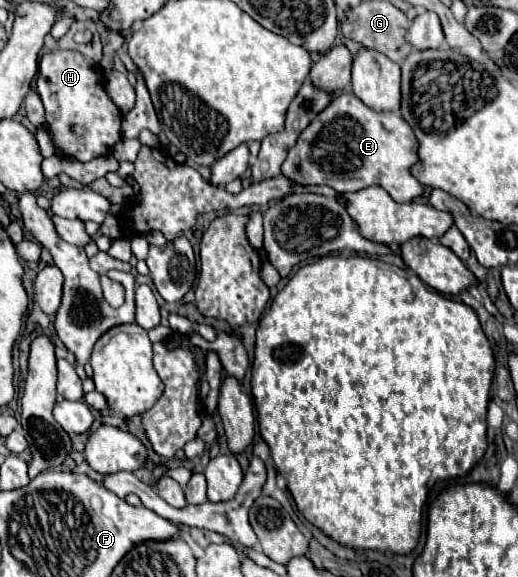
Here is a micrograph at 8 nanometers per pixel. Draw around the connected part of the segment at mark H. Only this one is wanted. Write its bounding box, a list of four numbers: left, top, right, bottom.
[38,51,122,161]

